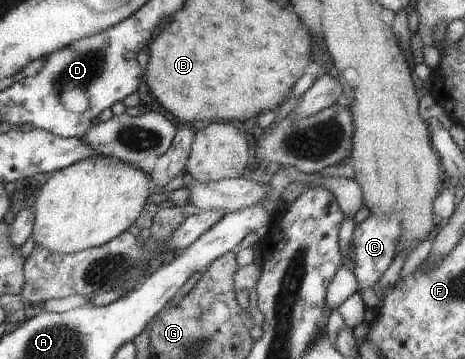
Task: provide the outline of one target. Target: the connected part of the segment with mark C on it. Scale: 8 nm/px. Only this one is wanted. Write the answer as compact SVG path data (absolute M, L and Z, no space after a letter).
M398 212L389 215L371 213L366 220L356 224L351 241L350 254L354 261L354 277L360 284L358 292L372 287L388 270L395 259L398 242L403 238L405 230L398 218Z

